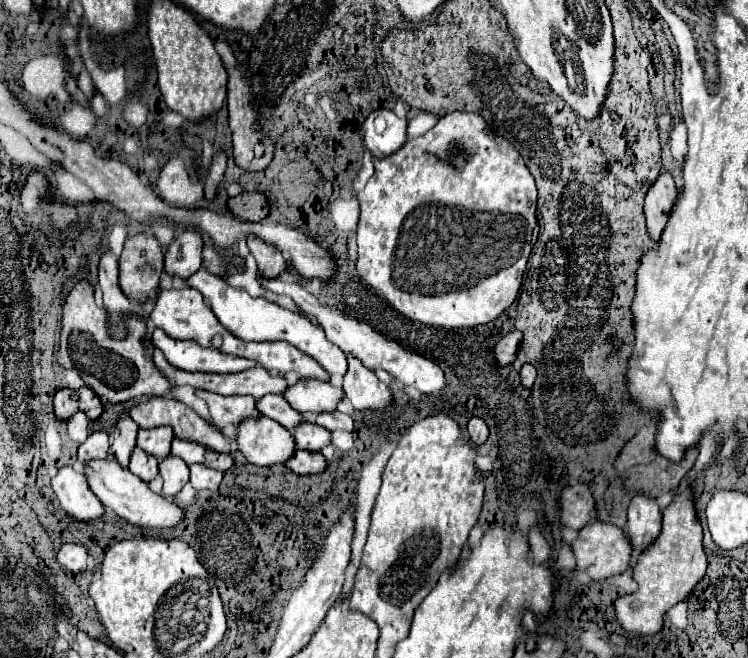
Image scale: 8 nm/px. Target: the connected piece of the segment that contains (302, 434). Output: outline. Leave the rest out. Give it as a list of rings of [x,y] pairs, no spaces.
[[[301,423],[295,429],[295,441],[297,441],[297,449],[321,451],[323,447],[331,445],[331,433],[317,423]]]

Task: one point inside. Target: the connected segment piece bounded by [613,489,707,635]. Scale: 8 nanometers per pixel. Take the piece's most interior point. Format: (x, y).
(667, 572)

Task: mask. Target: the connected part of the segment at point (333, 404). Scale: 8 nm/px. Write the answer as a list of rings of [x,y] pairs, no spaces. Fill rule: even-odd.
[[[301,379],[297,385],[291,385],[283,397],[293,409],[319,415],[325,411],[337,411],[339,401],[343,399],[343,391],[319,379]]]

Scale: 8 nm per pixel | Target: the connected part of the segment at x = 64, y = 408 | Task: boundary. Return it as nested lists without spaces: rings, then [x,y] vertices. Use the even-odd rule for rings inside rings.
[[[81,387],[81,389],[59,389],[53,401],[55,417],[59,421],[71,419],[77,411],[83,411],[91,421],[99,419],[103,413],[103,403],[95,395],[93,389]]]

